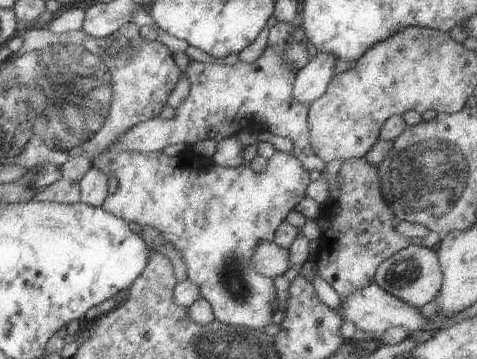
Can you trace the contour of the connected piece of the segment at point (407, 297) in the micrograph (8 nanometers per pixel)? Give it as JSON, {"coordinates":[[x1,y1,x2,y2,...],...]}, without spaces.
{"coordinates":[[411,244,382,261,376,269,374,281,378,287,398,300,404,301,412,307,422,308,436,297,442,284,442,273,437,255,432,249]]}

